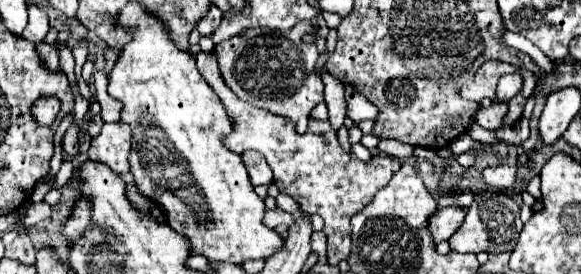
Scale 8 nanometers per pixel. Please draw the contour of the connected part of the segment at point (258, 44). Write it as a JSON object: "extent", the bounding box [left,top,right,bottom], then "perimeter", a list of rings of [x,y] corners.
{"extent":[216,19,324,133],"perimeter":[[[302,19],[286,31],[250,27],[238,33],[238,37],[216,45],[218,65],[226,85],[242,101],[292,119],[302,133],[306,131],[310,111],[324,99],[322,79],[314,71],[318,61],[316,43],[304,43],[302,37],[306,33],[314,33],[314,27],[310,21]]]}

